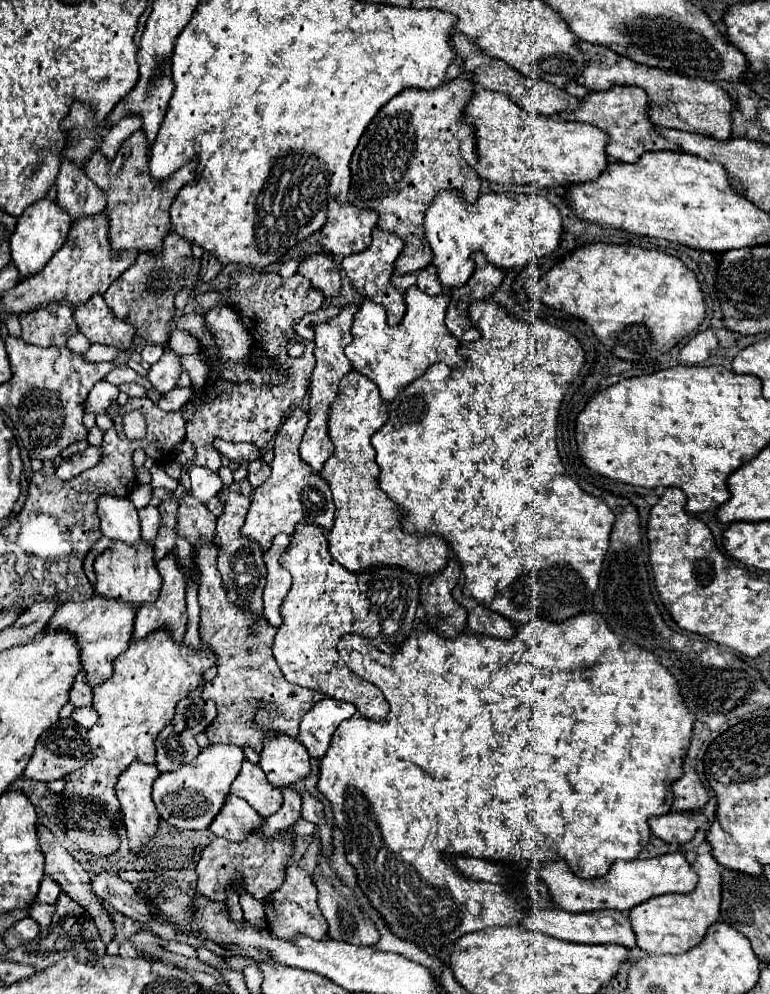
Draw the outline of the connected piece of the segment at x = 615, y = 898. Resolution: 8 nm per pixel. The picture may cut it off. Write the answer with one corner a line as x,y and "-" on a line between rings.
671,852
651,860
633,860
633,862
615,860
607,876
593,878
593,880
581,880
579,876
573,876
573,872
569,872
569,866
563,860
545,864
543,870
539,870
539,874
551,890
555,908
569,910
569,912
589,912
589,910
603,910
603,908
627,912
649,898
671,894
671,892
687,894
697,886
697,874
691,868
691,864
685,860
683,852

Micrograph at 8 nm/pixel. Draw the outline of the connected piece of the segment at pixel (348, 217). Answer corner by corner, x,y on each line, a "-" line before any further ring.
331,200
327,206
327,224
321,230
317,244
323,252
337,254
337,256
351,256
363,252
371,244
371,230
375,228
375,224
377,224
377,212
359,210
353,208
351,204
337,204
335,200

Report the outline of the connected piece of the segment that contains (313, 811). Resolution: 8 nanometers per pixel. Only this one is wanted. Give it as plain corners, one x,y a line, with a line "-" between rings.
301,792
301,796
303,796
303,810
301,810
303,818
313,824
319,824
323,820
323,810
319,810
319,808
323,808
323,804
319,800
315,800
313,796
309,796
307,792

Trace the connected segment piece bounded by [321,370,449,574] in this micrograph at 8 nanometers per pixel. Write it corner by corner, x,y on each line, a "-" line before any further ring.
351,370
339,382
339,394
329,408
327,430
329,430
331,442
335,444
335,452
323,464
323,470
321,470
321,478
325,478
325,482
329,484
329,490
333,494
333,504
335,504
333,530
327,534
329,554
351,572
365,572
373,566
397,566
397,568
403,568
403,570
413,572
413,574
437,574
447,566
449,546
441,538
435,538
435,536
405,534
399,528
399,512
397,512
393,500
389,500
385,496
385,492
381,492
377,488
379,468
375,466
375,450
371,446
371,436
385,422
387,422
387,404
381,400
377,386
369,378

